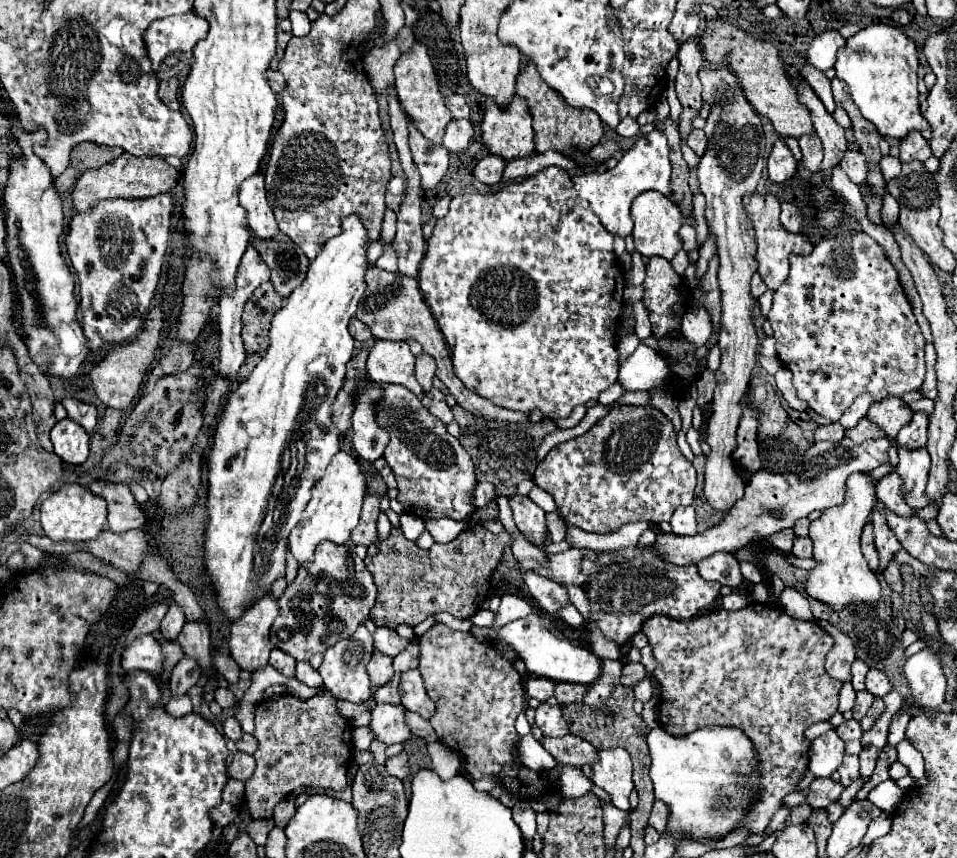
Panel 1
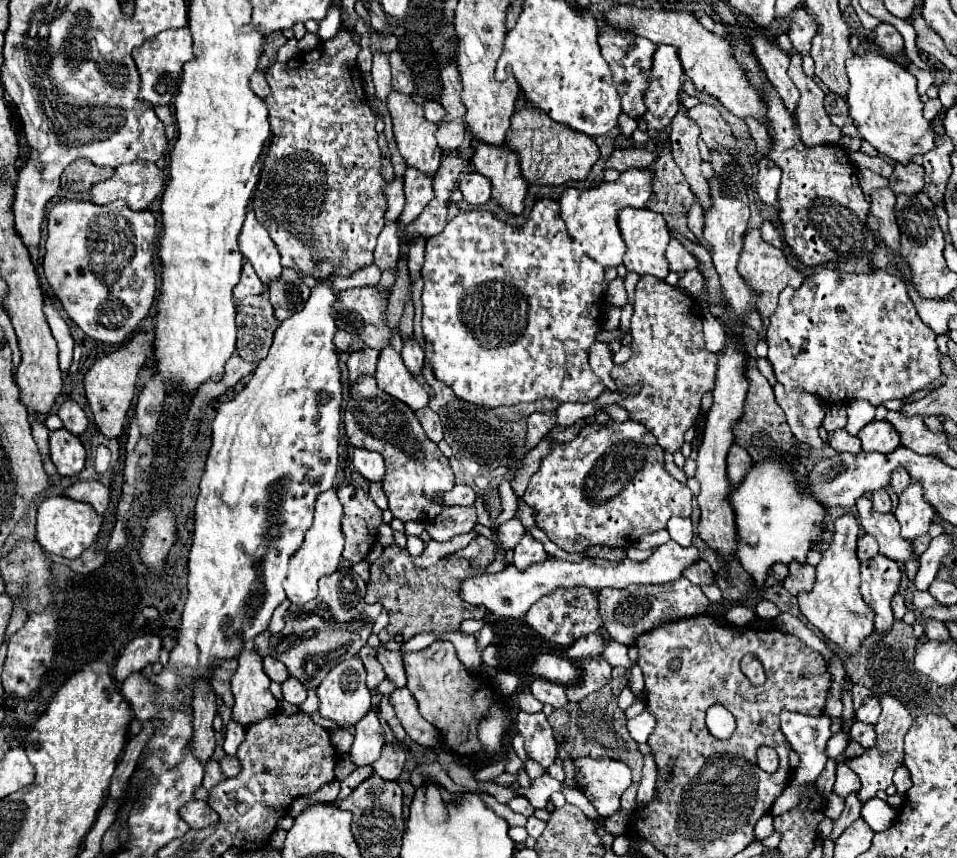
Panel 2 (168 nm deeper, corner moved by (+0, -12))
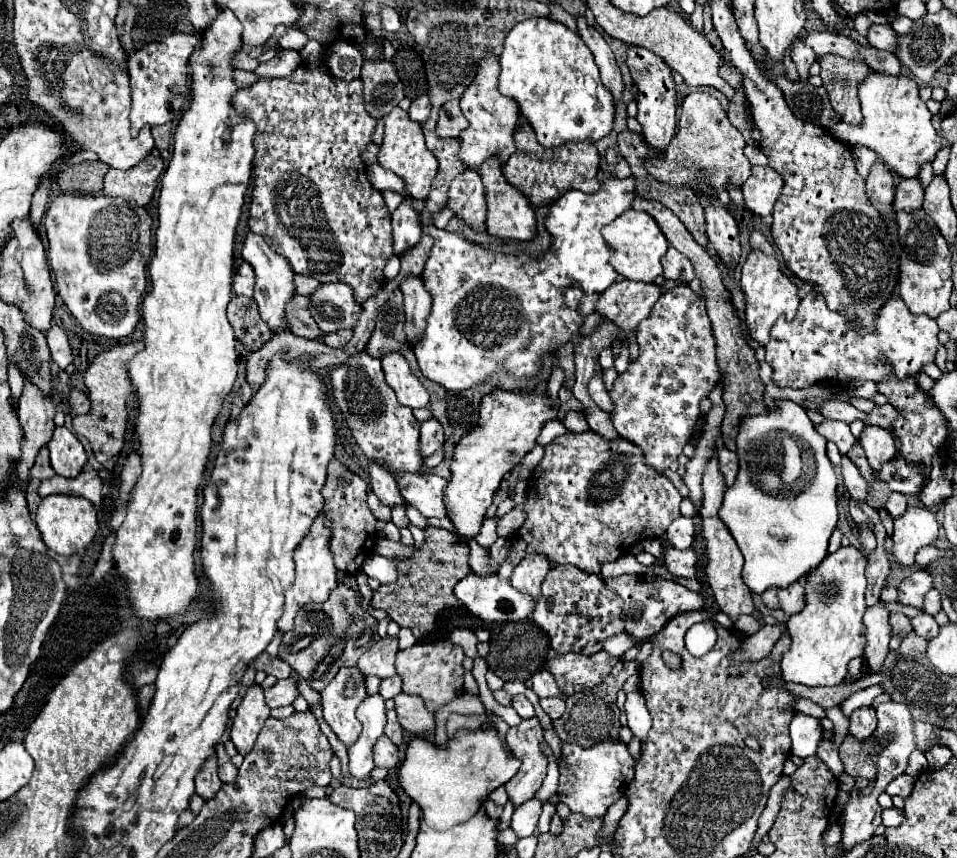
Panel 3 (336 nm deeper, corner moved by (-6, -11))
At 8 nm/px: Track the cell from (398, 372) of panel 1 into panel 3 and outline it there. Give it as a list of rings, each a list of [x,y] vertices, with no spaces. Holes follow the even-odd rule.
[[[389,353],[387,357],[381,359],[381,363],[383,363],[385,381],[397,393],[401,405],[407,405],[411,409],[429,405],[429,393],[425,391],[421,381],[411,373],[401,353]]]

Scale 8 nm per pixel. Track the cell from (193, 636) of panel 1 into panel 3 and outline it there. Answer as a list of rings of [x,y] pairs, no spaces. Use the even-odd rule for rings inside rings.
[[[215,753],[215,757],[209,757],[203,763],[203,769],[199,769],[199,773],[195,777],[195,789],[203,799],[215,797],[215,793],[221,789],[217,767],[219,767],[219,763],[217,763],[217,753]]]

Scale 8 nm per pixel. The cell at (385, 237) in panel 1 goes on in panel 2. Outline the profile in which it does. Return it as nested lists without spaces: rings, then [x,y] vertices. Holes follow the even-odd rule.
[[[395,176],[393,182],[389,182],[385,188],[385,198],[387,198],[387,212],[385,212],[385,218],[387,220],[397,220],[399,212],[403,210],[403,204],[405,204],[405,196],[403,196],[403,178]]]

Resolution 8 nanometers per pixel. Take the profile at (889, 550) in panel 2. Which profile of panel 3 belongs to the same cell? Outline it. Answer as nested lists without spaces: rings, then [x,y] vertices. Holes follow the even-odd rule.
[[[843,457],[841,465],[843,465],[843,481],[845,481],[845,487],[847,487],[849,495],[851,495],[851,499],[857,501],[857,503],[865,503],[865,499],[867,499],[865,479],[859,475],[857,467],[847,457]]]

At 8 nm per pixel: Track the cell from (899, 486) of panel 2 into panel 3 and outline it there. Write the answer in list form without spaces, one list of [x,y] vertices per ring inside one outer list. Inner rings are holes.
[[[891,493],[891,497],[887,499],[885,503],[885,509],[893,515],[893,517],[899,517],[905,513],[907,509],[907,497],[903,493]]]

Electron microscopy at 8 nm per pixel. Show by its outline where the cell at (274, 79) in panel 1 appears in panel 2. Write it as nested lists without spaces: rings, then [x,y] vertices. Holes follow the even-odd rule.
[[[259,70],[249,78],[249,86],[251,86],[251,90],[253,90],[259,98],[269,96],[269,86],[267,86],[267,82],[265,82],[265,76],[263,76]]]

